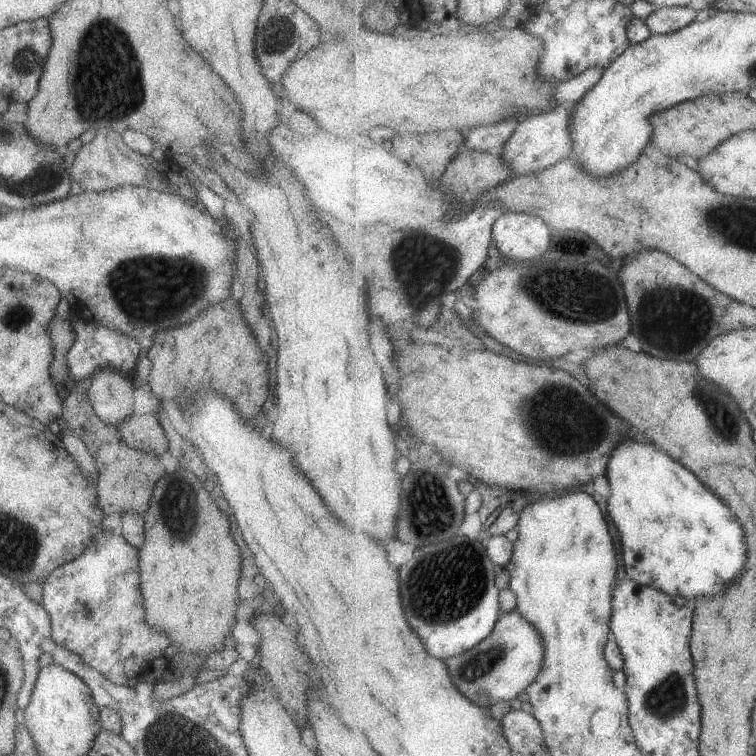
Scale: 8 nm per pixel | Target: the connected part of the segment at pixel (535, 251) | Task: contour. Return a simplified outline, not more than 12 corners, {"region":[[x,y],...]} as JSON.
{"region":[[506,213],[496,247],[511,260],[549,250],[553,229],[537,215]]}

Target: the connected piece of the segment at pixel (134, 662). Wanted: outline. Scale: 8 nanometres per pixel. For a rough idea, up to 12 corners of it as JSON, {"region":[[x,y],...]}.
{"region":[[109,530],[41,584],[51,641],[133,687],[173,670]]}

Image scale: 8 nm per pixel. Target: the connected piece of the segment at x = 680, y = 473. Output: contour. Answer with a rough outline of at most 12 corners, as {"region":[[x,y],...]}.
{"region":[[653,444],[613,452],[630,580],[693,604],[746,570],[742,523]]}

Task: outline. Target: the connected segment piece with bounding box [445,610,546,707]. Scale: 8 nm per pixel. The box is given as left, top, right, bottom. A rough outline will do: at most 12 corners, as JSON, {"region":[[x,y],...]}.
{"region":[[515,610],[445,662],[459,692],[491,707],[539,675],[542,634]]}

